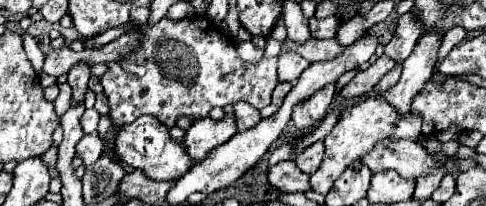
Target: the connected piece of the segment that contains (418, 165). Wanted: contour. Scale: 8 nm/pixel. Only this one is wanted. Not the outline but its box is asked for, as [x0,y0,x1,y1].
[362,140,440,180]

